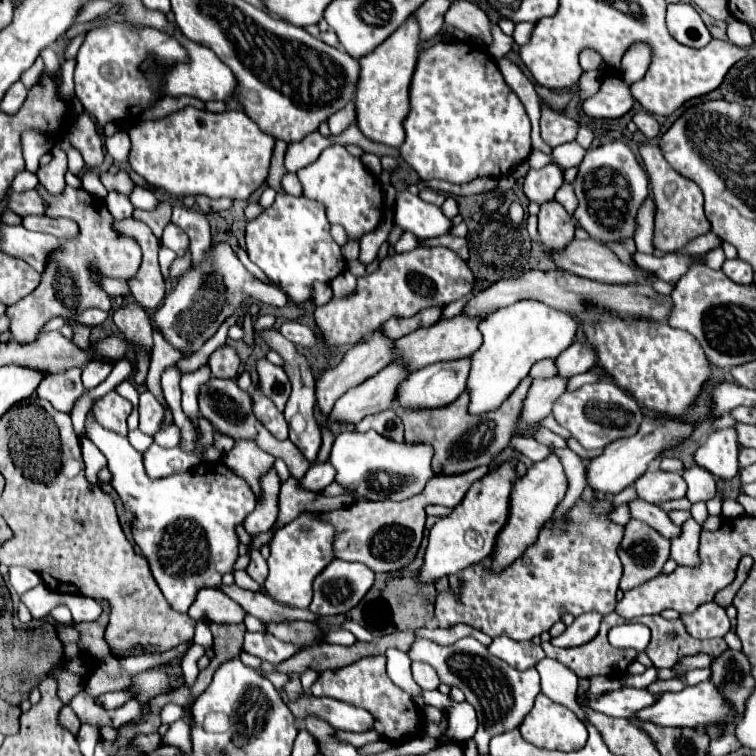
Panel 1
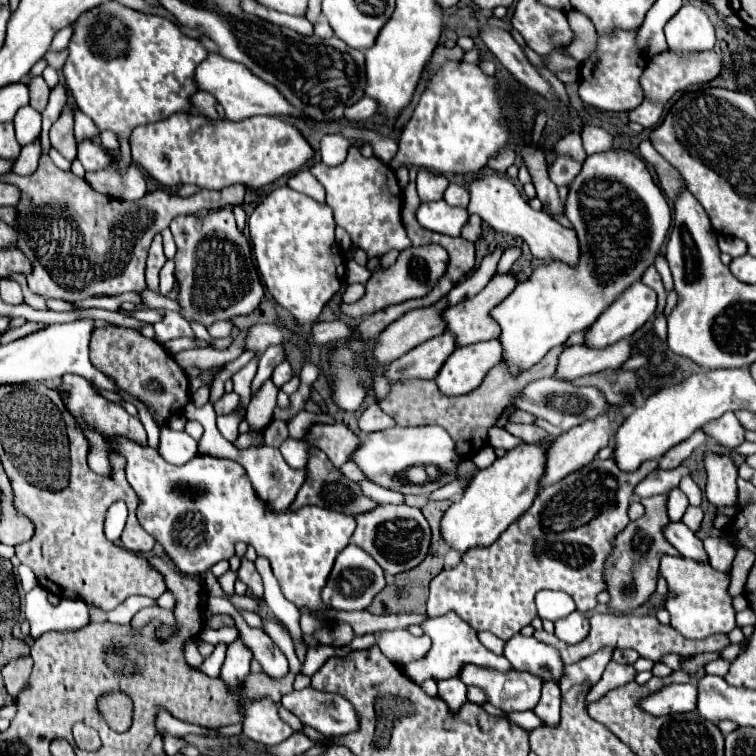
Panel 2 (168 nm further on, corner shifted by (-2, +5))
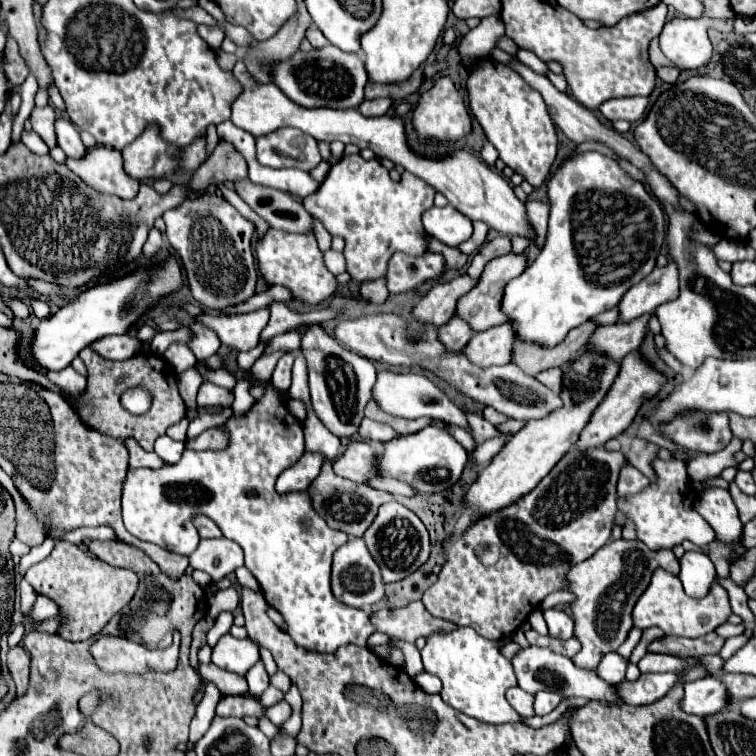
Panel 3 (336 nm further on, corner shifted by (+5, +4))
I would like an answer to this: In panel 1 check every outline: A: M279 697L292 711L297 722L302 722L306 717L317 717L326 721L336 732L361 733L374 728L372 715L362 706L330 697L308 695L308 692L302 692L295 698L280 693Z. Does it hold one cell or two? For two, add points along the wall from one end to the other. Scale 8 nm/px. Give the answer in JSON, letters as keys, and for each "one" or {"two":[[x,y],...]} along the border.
{"A":"one"}

